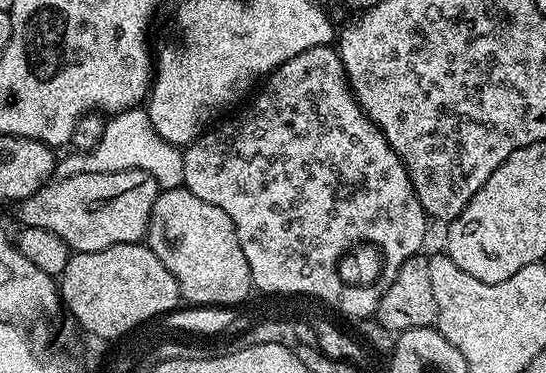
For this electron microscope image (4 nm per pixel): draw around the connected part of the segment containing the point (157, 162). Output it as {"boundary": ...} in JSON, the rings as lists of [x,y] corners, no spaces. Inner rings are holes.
{"boundary":[[[135,107],[133,109],[124,109],[121,113],[115,113],[109,118],[104,127],[104,133],[100,135],[100,141],[96,147],[89,151],[71,152],[71,157],[66,157],[57,162],[56,173],[59,178],[71,177],[77,173],[111,173],[112,171],[148,171],[152,179],[156,179],[159,190],[176,189],[182,185],[184,179],[184,159],[182,158],[183,150],[174,146],[164,139],[160,139],[158,132],[152,127],[150,117],[147,116],[145,108]]]}

